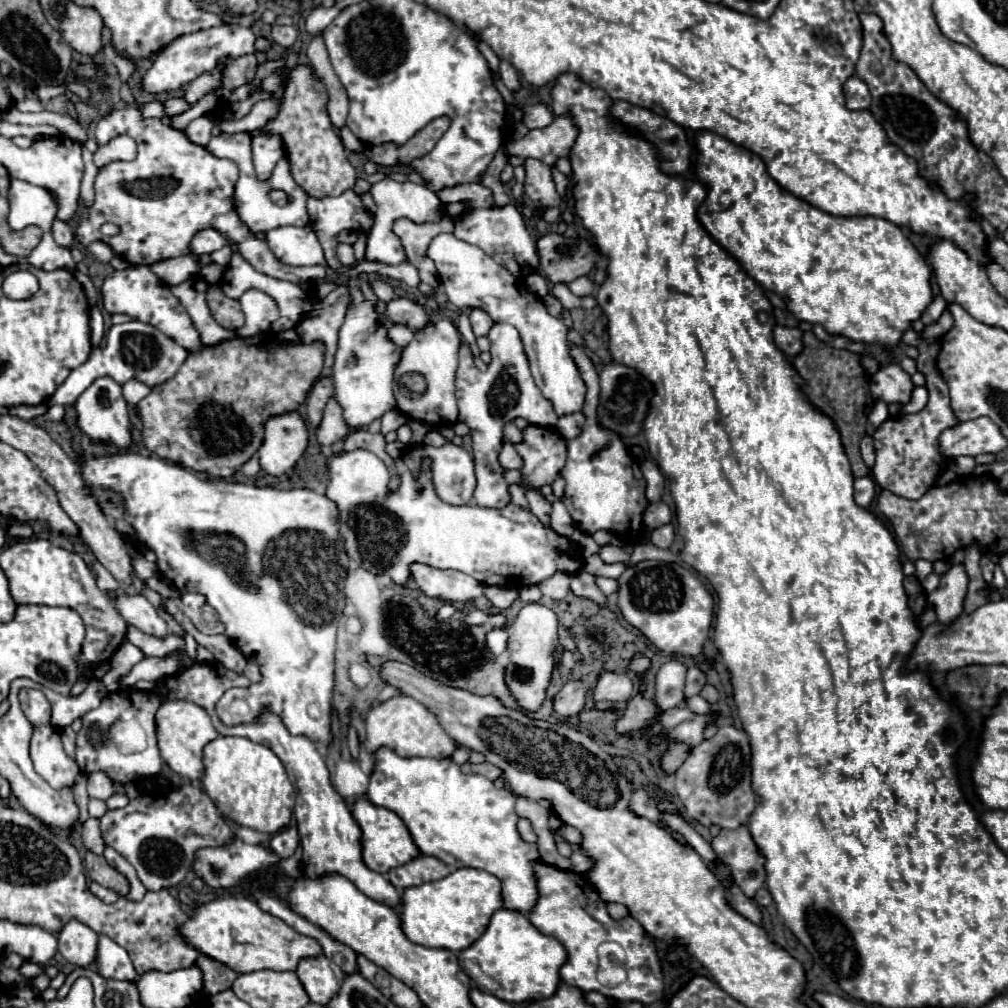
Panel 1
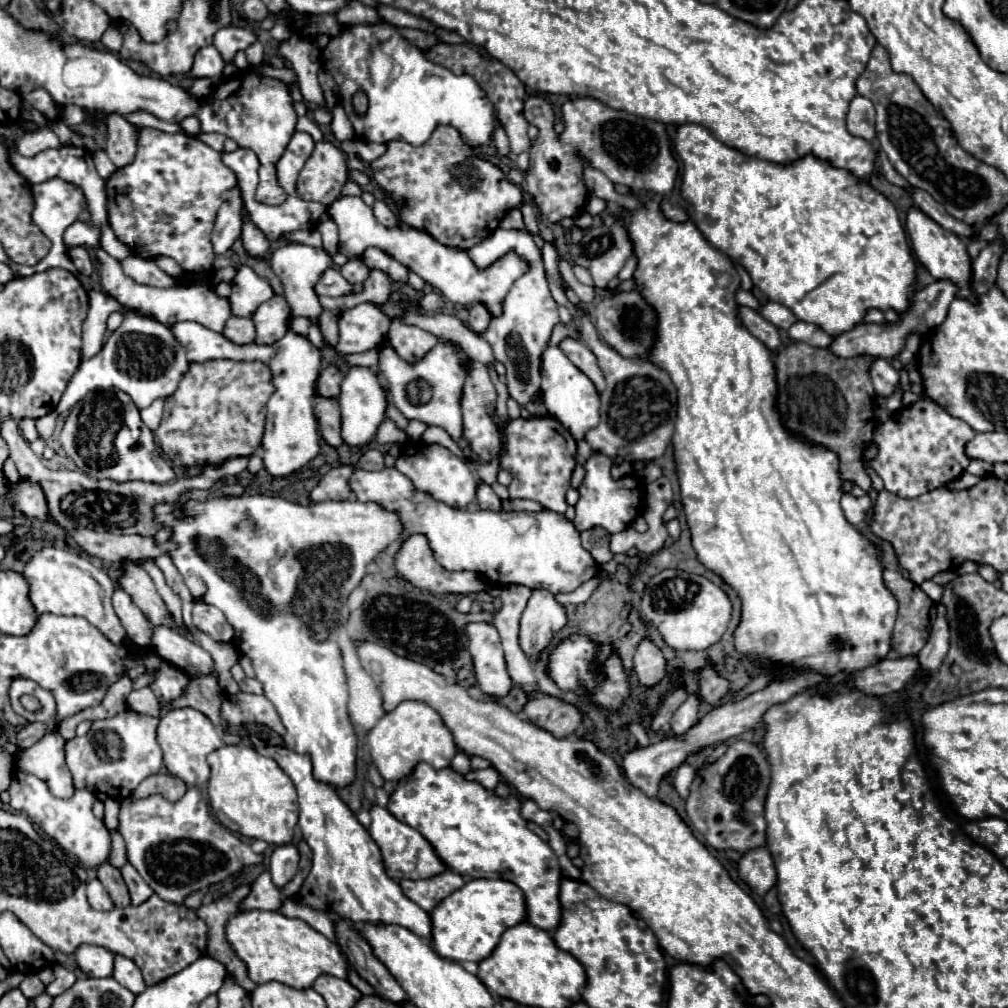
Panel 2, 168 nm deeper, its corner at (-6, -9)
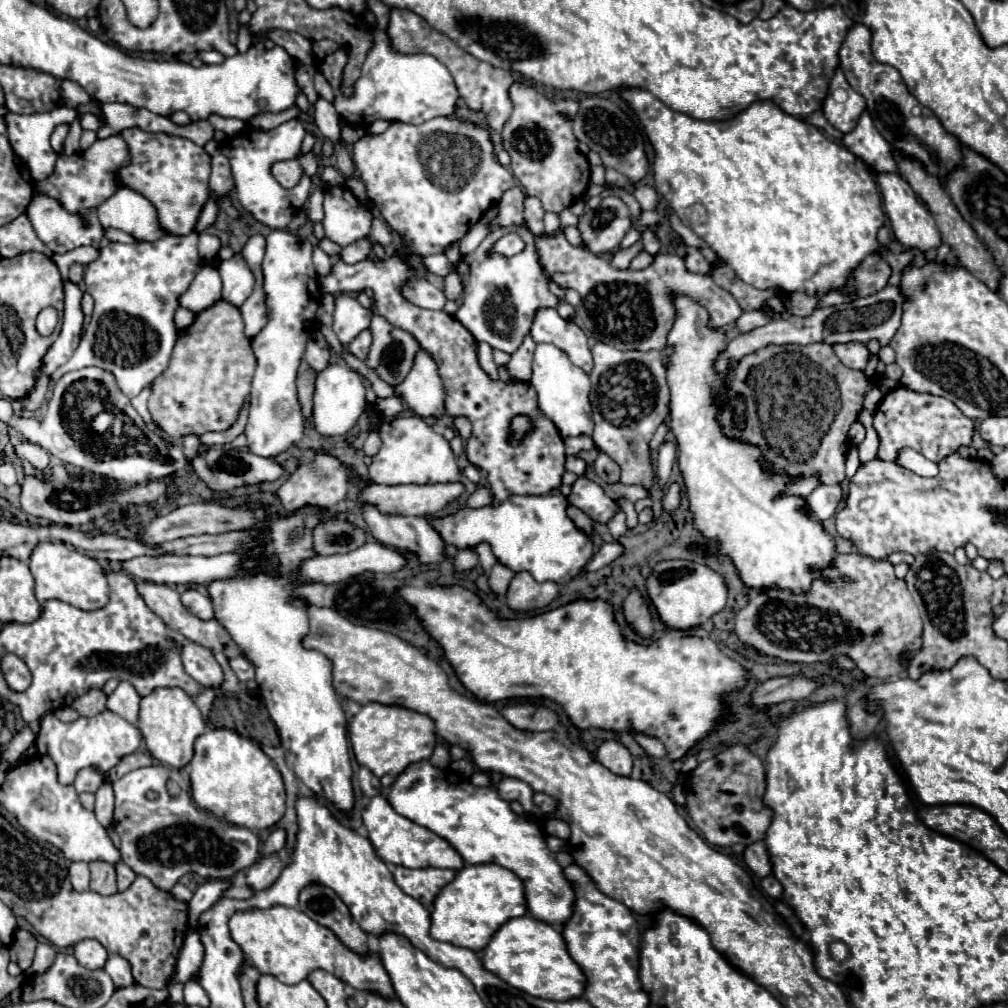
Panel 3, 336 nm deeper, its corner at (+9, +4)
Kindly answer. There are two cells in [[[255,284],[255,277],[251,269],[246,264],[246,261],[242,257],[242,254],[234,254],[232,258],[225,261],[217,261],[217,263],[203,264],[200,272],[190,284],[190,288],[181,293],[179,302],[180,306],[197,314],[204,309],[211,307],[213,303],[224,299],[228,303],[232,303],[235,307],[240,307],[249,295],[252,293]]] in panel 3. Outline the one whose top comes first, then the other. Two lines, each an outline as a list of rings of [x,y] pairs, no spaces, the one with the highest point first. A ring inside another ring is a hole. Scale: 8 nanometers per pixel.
[[[234,254],[225,261],[217,261],[217,272],[222,280],[222,299],[240,307],[252,293],[255,277],[242,254]]]
[[[217,263],[203,264],[200,272],[190,284],[190,288],[181,293],[180,306],[197,314],[211,307],[222,298],[222,280],[217,272]]]

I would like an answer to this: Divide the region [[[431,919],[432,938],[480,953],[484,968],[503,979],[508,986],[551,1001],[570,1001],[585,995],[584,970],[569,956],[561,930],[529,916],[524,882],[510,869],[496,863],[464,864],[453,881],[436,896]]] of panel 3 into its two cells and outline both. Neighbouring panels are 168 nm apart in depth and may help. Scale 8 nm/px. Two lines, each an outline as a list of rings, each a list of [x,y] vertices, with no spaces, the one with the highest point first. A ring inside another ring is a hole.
[[[496,863],[464,864],[453,881],[436,896],[431,910],[430,935],[436,941],[481,953],[497,929],[510,919],[526,914],[528,906],[524,882],[516,873]]]
[[[529,914],[504,923],[480,954],[485,969],[523,993],[551,1001],[570,1001],[585,995],[584,970],[569,956],[561,930]]]

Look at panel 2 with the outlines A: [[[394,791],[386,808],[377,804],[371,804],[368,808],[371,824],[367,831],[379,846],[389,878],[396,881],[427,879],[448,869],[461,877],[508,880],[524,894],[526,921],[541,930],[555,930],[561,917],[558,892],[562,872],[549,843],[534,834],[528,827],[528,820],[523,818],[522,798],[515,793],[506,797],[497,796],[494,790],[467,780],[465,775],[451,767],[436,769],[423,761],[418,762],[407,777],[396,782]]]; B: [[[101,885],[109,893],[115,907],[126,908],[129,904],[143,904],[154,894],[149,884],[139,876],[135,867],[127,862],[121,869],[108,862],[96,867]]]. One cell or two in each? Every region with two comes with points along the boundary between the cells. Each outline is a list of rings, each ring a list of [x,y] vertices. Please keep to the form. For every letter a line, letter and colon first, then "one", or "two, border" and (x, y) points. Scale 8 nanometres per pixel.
A: two, border (385, 809), (410, 825), (431, 846), (446, 868)
B: two, border (120, 869), (119, 871), (131, 903)

